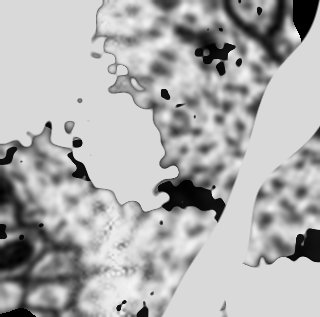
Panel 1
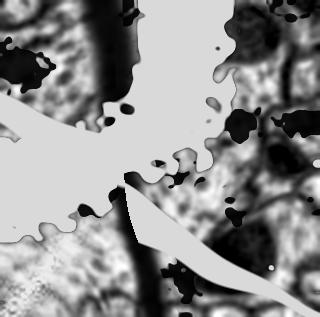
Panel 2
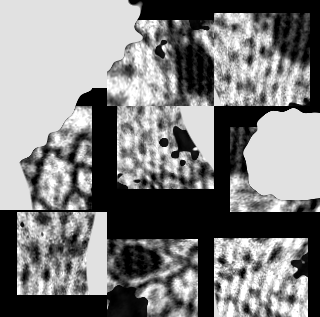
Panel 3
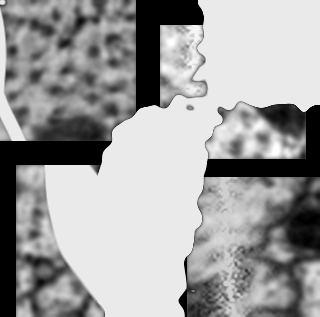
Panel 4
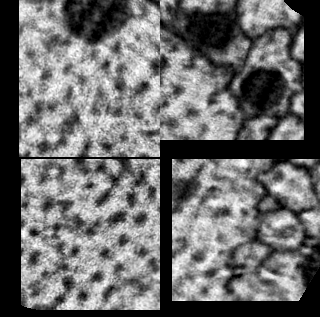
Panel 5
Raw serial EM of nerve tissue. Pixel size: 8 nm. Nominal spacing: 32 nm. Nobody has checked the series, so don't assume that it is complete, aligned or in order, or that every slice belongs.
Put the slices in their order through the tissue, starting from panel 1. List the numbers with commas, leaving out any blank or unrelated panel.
1, 3, 5, 2, 4

